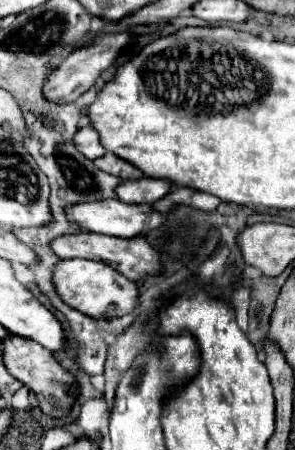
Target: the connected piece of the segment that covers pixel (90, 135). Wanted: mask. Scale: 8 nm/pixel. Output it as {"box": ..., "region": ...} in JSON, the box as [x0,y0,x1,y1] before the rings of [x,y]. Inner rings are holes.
{"box":[73,115,105,160],"region":[[[82,115],[78,123],[79,130],[77,134],[73,136],[73,144],[77,146],[77,150],[81,150],[81,154],[85,154],[87,158],[95,160],[99,158],[101,154],[105,154],[105,148],[101,146],[99,142],[99,134],[93,130],[89,118],[86,115]]]}

